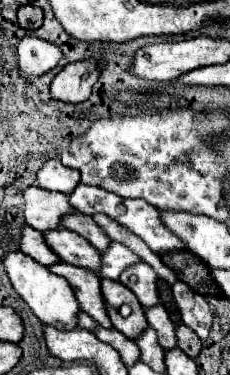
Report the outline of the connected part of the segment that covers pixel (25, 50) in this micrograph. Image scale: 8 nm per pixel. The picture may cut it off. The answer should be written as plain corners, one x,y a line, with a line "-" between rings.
24,36
18,44
18,72
24,80
40,78
48,70
52,70
58,60
62,58
62,52
58,46
34,38
34,36

